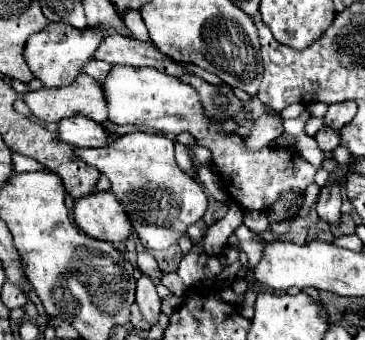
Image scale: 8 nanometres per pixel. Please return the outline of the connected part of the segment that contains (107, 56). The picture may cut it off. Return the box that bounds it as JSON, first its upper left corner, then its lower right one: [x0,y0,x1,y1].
[95,34,187,76]

